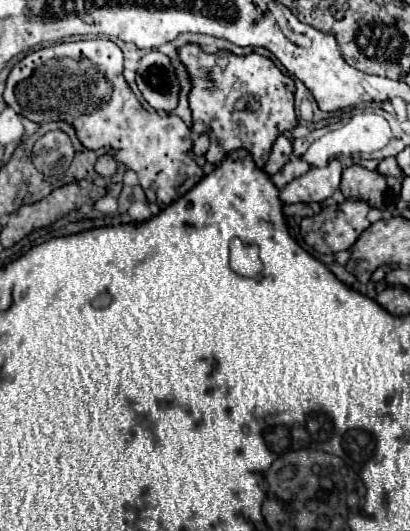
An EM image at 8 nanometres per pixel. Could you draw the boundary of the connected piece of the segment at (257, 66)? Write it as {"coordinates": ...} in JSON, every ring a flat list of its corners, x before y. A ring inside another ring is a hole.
{"coordinates":[[187,45,179,49,181,61,187,65,193,91,189,93,189,105,193,111,193,133,209,133,211,147,205,159,217,165,223,155,235,149,247,149,255,165,263,167,273,141,287,129,297,125,293,111,293,79,283,75,273,61,251,53,247,57,235,57,231,53,219,51,209,55,197,45]]}

